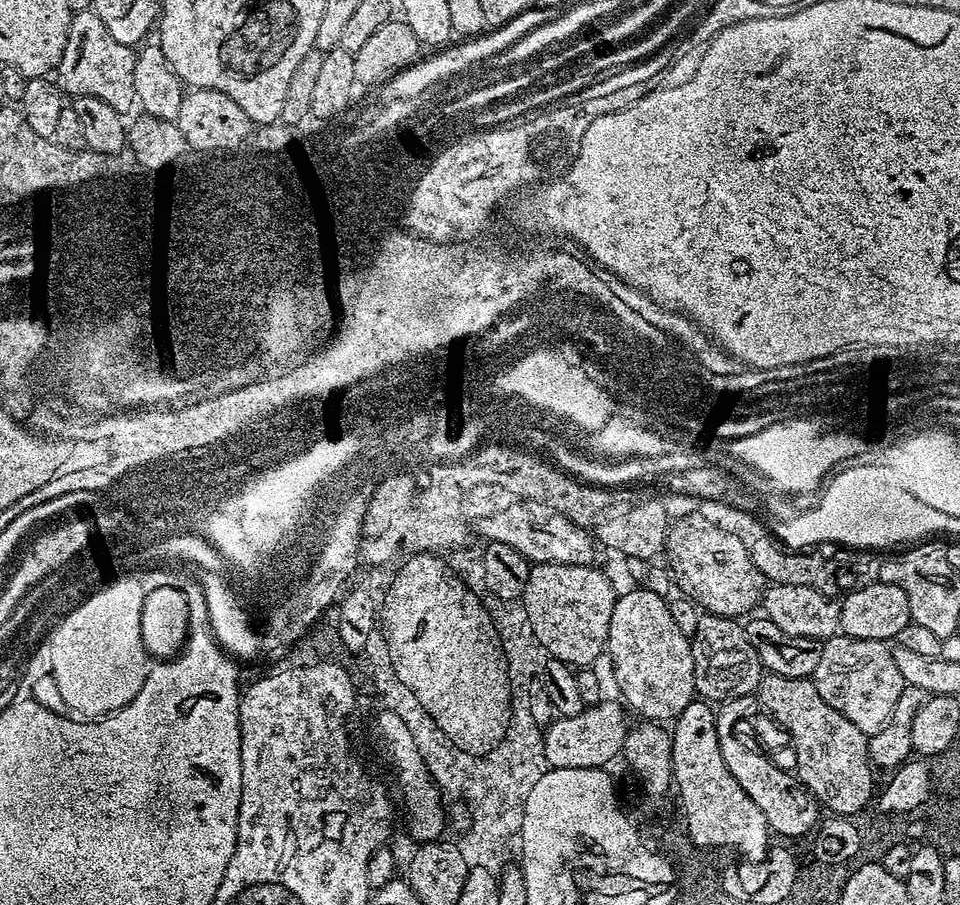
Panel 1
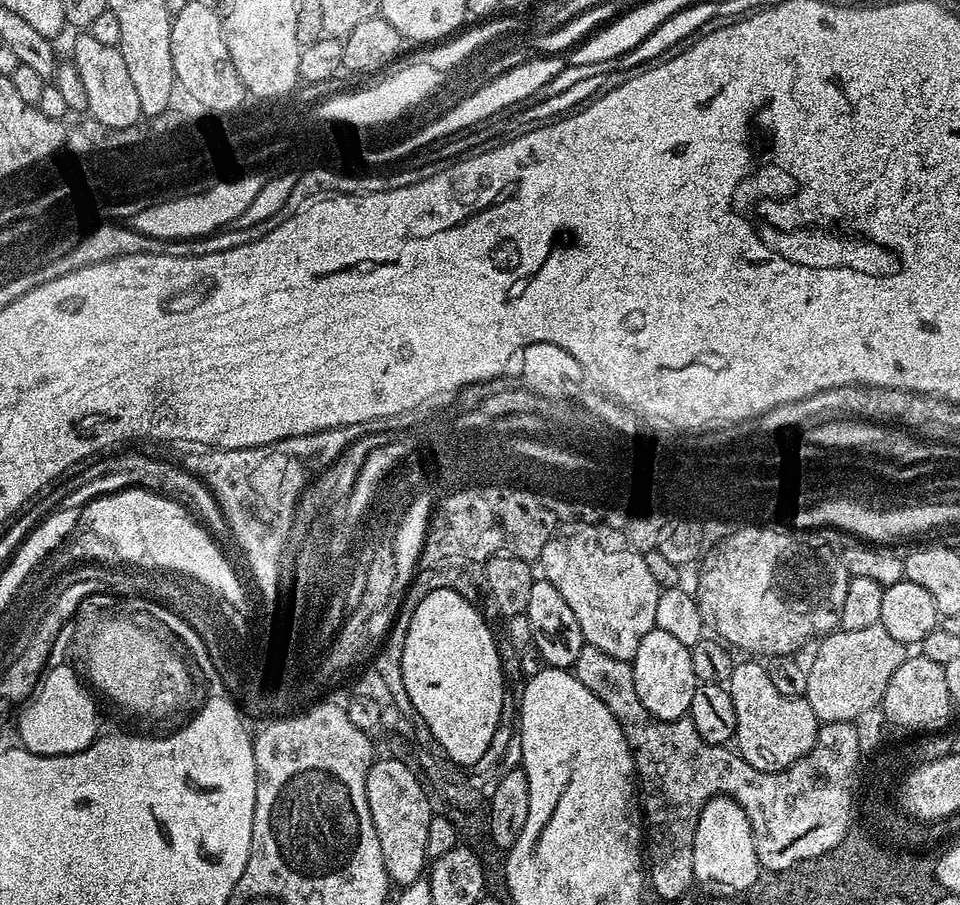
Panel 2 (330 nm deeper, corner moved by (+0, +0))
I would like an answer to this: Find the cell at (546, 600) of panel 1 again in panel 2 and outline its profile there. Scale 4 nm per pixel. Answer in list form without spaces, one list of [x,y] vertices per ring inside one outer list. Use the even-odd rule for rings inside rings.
[[[582,530],[578,534],[569,537],[556,537],[555,543],[548,544],[546,550],[542,550],[538,561],[543,579],[554,584],[555,589],[566,598],[567,605],[574,610],[578,623],[582,628],[585,645],[602,650],[610,654],[610,658],[632,661],[638,654],[638,646],[642,646],[642,638],[650,634],[650,630],[656,627],[654,613],[658,610],[658,598],[662,589],[658,582],[650,574],[643,555],[631,547],[608,548],[605,541],[596,542],[594,530]]]

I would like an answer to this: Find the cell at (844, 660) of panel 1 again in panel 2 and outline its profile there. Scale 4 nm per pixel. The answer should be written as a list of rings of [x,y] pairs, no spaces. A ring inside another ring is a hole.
[[[880,623],[866,626],[866,630],[840,628],[829,632],[815,648],[812,664],[807,665],[808,681],[804,696],[821,725],[855,722],[866,710],[881,707],[886,685],[894,670],[902,666],[906,655],[906,645],[898,642],[898,638],[891,636]]]

